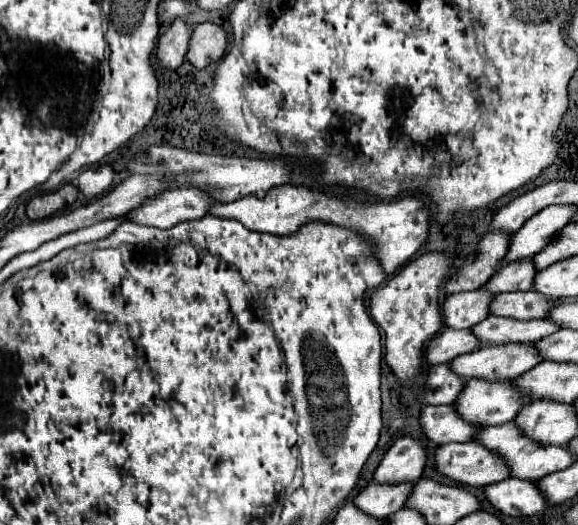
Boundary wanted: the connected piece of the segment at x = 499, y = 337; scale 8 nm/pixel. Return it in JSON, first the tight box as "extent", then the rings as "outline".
{"extent":[470,317,558,345],"outline":[[[486,317],[470,331],[484,345],[506,345],[506,343],[532,343],[540,341],[540,337],[552,335],[558,325],[552,321],[536,319],[536,321],[512,321],[506,317]]]}

